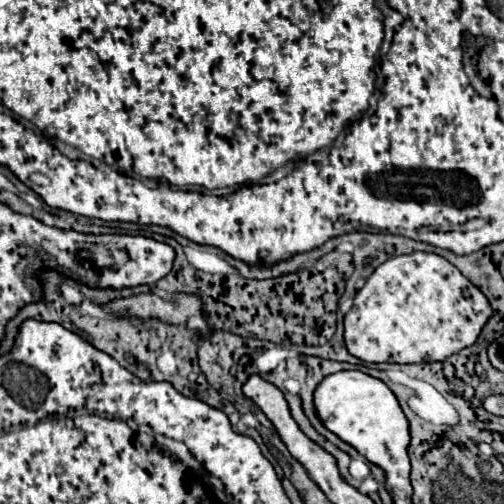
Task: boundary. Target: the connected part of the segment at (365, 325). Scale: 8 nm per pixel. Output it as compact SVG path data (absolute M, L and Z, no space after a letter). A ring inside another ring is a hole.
M413 252L383 262L367 278L353 308L344 316L344 342L353 356L365 363L435 362L473 345L491 314L485 294L453 264L437 254ZM417 304L427 306L429 316L421 320L423 324L417 324ZM443 312L451 316L441 316Z

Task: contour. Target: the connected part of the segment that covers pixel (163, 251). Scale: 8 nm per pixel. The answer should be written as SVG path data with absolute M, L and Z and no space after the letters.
M109 236L109 240L113 238L115 246L119 250L123 250L127 254L127 262L123 266L119 266L117 270L99 270L101 272L101 280L97 286L101 288L127 288L127 286L139 286L139 284L155 284L157 280L161 280L163 276L167 276L173 268L175 262L175 250L165 244L165 242L157 242L155 238L147 238L147 236Z

